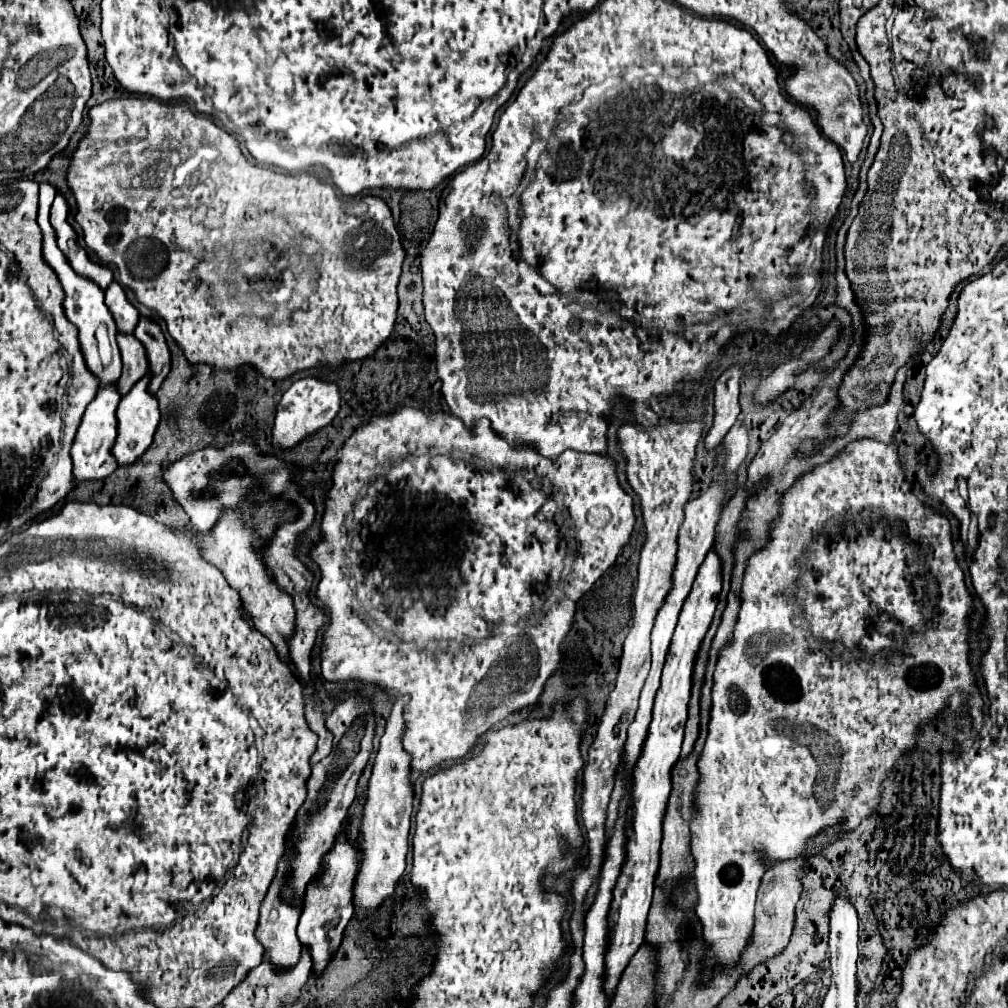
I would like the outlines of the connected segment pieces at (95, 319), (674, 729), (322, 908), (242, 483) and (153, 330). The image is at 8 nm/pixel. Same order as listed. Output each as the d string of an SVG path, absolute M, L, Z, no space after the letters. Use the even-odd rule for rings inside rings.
M40 183L40 193L38 193L38 225L42 229L42 255L44 255L44 261L54 269L56 277L60 279L60 287L64 291L64 315L68 317L68 321L78 329L78 343L80 347L84 349L84 359L86 359L86 367L88 371L94 373L98 381L98 389L102 385L114 385L122 373L122 361L120 361L120 351L118 351L118 345L116 345L116 325L114 325L114 319L108 311L108 307L104 307L104 291L100 291L94 283L86 283L84 279L80 279L80 275L76 275L72 271L72 267L68 267L68 261L64 259L64 255L60 255L60 249L56 247L56 237L54 237L54 231L52 231L52 225L48 223L48 211L52 207L52 199L56 197L56 191L50 183ZM100 325L106 325L108 327L108 333L110 333L110 341L112 341L112 349L114 349L114 361L104 367L102 361L100 361L100 353L98 353L98 347L96 347L96 329Z
M710 551L696 575L694 587L684 601L668 655L662 671L662 683L654 699L652 721L648 727L648 735L642 745L642 753L634 765L634 787L630 793L630 803L626 811L626 843L624 843L624 863L618 875L618 881L612 889L612 903L608 911L608 947L604 955L604 993L608 999L614 997L616 987L620 983L622 971L626 969L632 955L644 943L646 917L652 905L654 877L660 863L660 841L662 841L662 817L666 809L666 801L670 795L670 771L672 765L680 757L680 745L684 735L684 723L688 717L688 699L692 687L692 669L696 651L712 623L714 609L718 603L718 593L722 587L720 575L720 559L714 551Z
M340 833L336 837L336 847L332 847L332 855L328 855L328 871L324 871L324 875L316 879L316 883L312 883L314 889L308 891L308 907L304 907L296 927L298 941L312 959L314 975L320 975L326 969L328 961L334 957L344 939L344 929L352 919L352 885L356 871L358 849L348 841L346 833Z
M206 447L206 449L200 449L196 453L190 453L186 455L180 463L174 463L172 467L168 467L168 471L164 471L164 481L168 483L168 487L172 489L174 493L174 499L178 501L178 504L190 517L190 523L192 527L196 527L200 533L208 533L220 519L220 511L224 509L232 509L232 507L238 507L240 501L242 501L242 495L244 491L248 489L246 487L246 479L248 477L228 477L224 479L224 483L216 483L216 489L212 489L212 475L214 473L220 473L222 467L226 467L226 463L230 461L228 459L228 451L224 449L216 449L216 447ZM208 491L216 491L212 495L208 495Z
M140 319L138 327L134 331L134 337L140 339L140 343L144 345L146 359L150 365L148 391L156 393L170 371L170 351L168 351L164 333L160 331L160 327L156 323L152 323L148 319Z

